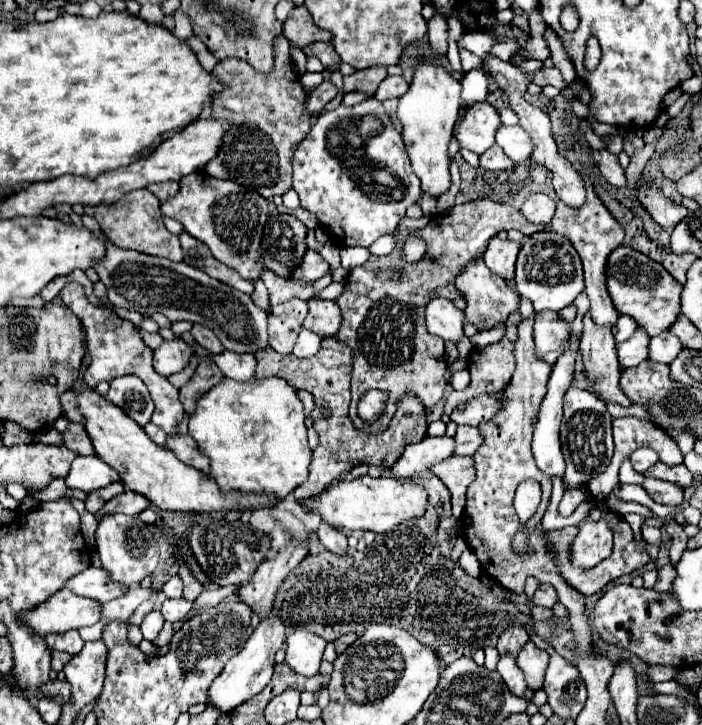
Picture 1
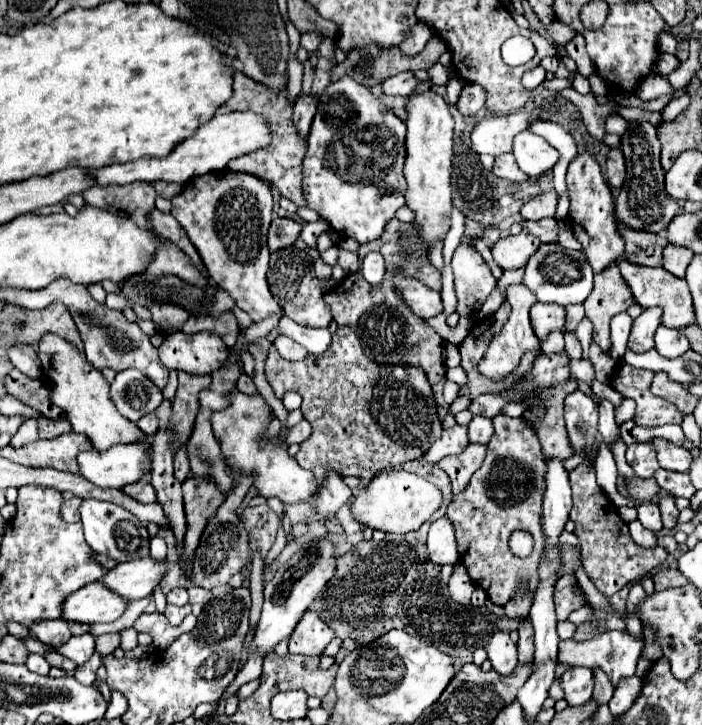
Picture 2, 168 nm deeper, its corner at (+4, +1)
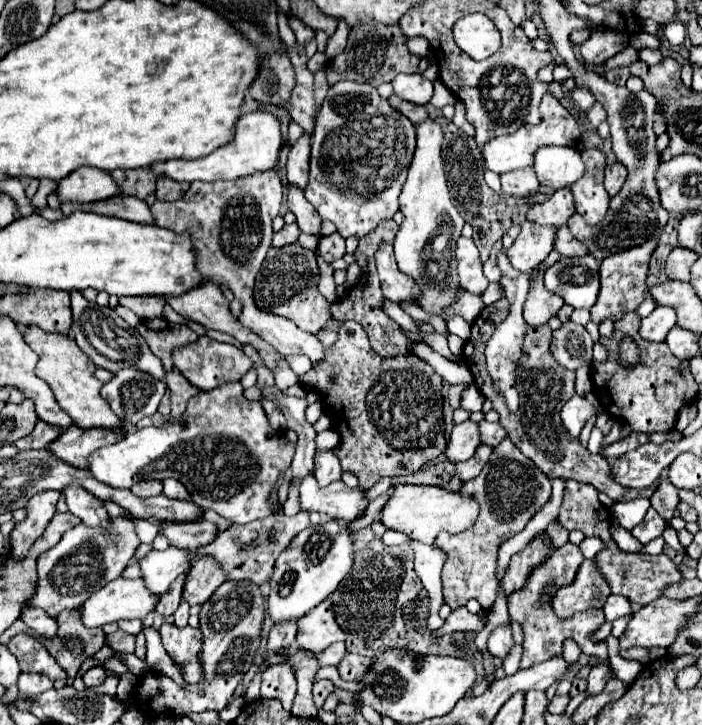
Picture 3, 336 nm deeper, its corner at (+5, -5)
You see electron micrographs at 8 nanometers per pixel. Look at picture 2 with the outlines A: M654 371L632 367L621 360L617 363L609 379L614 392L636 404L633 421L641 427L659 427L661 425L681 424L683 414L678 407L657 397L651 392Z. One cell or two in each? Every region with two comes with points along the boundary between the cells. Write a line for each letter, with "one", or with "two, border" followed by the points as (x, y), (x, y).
A: one

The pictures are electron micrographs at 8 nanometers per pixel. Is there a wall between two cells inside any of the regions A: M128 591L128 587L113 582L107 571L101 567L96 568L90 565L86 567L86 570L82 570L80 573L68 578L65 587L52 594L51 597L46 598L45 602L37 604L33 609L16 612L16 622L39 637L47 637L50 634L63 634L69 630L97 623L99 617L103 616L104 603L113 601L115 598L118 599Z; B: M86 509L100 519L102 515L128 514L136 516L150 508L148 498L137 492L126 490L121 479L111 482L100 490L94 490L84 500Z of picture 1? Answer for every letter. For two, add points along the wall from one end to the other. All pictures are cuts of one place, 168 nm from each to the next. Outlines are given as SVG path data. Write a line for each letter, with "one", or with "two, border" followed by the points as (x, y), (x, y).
A: two, border (64, 588), (78, 595), (89, 597), (102, 606)
B: two, border (126, 490), (111, 497), (96, 514)

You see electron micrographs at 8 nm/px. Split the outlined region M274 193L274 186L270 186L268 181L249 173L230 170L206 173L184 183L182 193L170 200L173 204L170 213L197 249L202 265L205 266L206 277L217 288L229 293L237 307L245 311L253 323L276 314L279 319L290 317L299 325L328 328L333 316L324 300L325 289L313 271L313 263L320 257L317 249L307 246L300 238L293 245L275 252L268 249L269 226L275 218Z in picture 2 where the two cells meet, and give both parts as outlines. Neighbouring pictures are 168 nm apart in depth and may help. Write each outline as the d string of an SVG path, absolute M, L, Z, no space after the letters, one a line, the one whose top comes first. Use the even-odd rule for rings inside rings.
M224 170L194 177L184 183L182 193L170 200L173 204L170 213L197 249L206 277L217 288L229 293L253 323L273 314L279 319L285 316L284 309L274 300L267 284L268 231L275 218L274 193L274 186L260 177Z
M300 238L293 245L270 252L267 284L274 300L284 309L285 316L299 325L314 328L328 328L333 316L329 305L325 303L323 285L313 271L313 263L319 259L316 248L311 248Z

